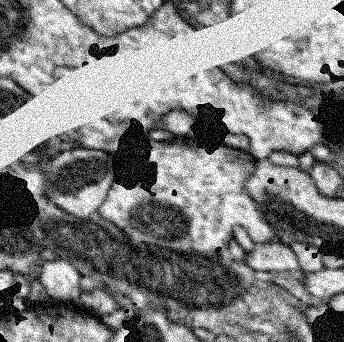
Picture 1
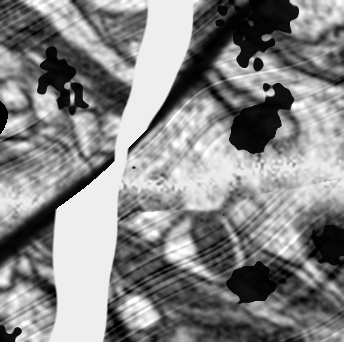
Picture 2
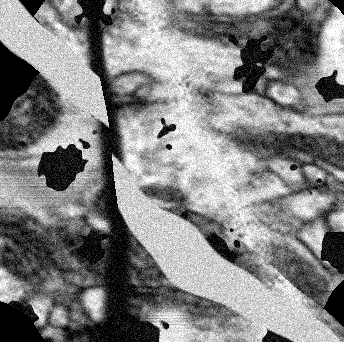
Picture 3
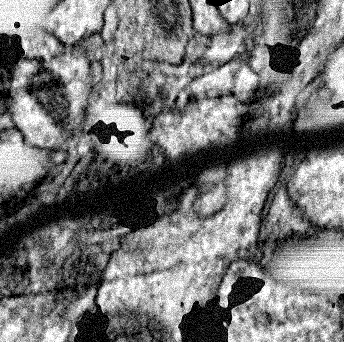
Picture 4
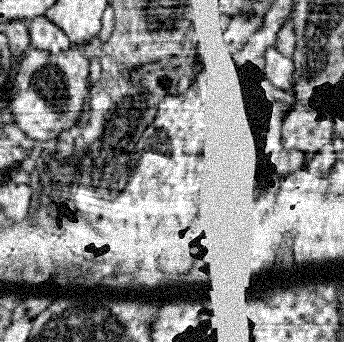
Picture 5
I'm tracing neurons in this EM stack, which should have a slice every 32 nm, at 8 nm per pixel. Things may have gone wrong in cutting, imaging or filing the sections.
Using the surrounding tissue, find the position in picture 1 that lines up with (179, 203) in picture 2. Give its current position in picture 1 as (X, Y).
(134, 206)

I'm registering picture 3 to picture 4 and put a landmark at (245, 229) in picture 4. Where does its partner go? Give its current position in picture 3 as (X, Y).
(134, 39)

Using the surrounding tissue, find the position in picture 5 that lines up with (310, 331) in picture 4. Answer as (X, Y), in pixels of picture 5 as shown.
(307, 314)

